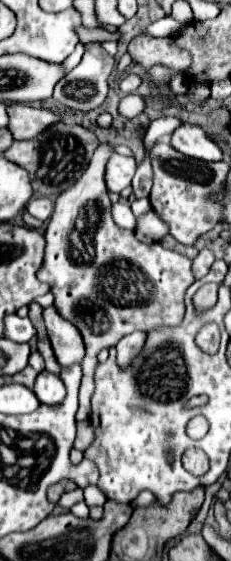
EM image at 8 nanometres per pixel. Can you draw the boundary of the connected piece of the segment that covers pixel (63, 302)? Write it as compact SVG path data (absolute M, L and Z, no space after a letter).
M107 142L99 144L83 176L71 188L63 190L57 196L55 212L49 218L49 224L45 230L45 240L47 240L45 260L37 272L37 278L51 286L51 294L55 296L55 302L53 302L55 310L65 320L69 320L73 326L77 326L85 340L87 354L81 362L83 380L81 380L81 390L79 390L77 420L89 418L89 410L91 410L89 400L93 394L93 370L97 366L99 350L107 346L115 346L119 338L135 330L149 332L157 326L177 326L185 314L183 294L195 282L191 274L189 258L163 248L159 242L153 242L153 244L139 242L133 230L123 230L113 222L109 190L105 184L105 166L113 154L115 154L115 148L111 144Z

